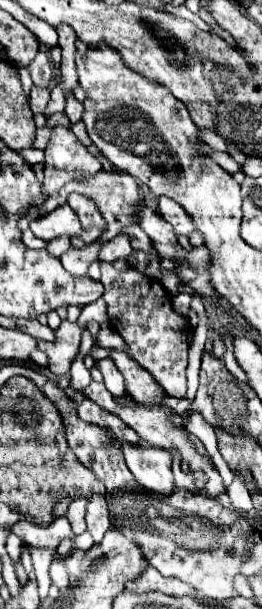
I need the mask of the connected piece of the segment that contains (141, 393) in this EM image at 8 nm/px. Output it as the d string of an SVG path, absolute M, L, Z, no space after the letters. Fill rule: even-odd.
M110 351L110 357L116 361L116 367L122 371L126 381L126 391L144 405L162 405L166 393L162 387L154 381L154 377L144 371L140 363L134 363L126 353L122 351Z

